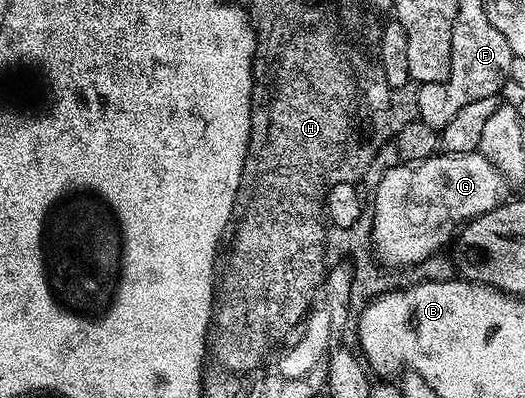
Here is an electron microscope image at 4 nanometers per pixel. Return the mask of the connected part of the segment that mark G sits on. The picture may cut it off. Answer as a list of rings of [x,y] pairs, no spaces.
[[[477,150],[463,154],[439,152],[428,160],[397,165],[383,172],[372,202],[377,211],[372,246],[390,268],[414,266],[432,257],[467,222],[496,209],[507,197],[506,179]]]

